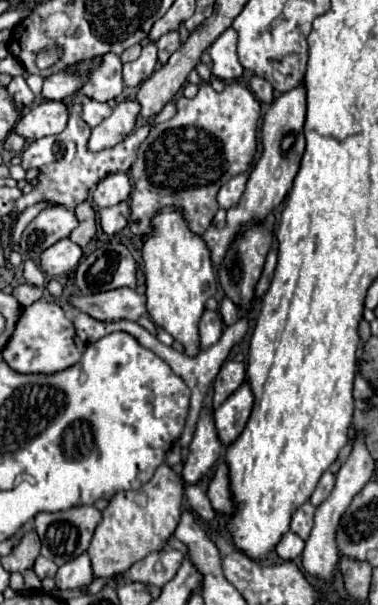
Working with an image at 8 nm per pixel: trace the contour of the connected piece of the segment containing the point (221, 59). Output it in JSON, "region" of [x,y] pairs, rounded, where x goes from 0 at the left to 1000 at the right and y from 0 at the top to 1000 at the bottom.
{"region":[[[598,48],[550,81],[556,98],[561,98],[561,124],[587,131],[587,134],[614,134],[640,124],[640,107],[624,91],[624,71],[630,58],[619,48]]]}

